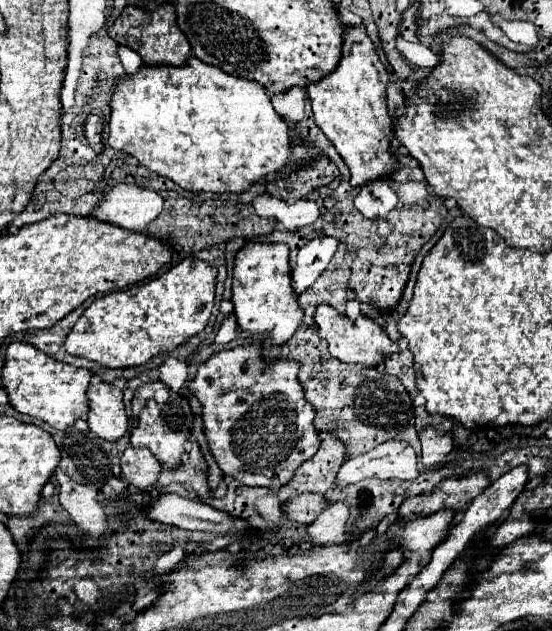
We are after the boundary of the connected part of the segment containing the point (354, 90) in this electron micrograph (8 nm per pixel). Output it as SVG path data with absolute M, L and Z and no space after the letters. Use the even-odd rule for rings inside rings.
M357 26L345 30L343 34L343 58L339 68L307 86L313 120L349 166L351 186L355 188L375 180L389 180L399 168L399 160L391 152L389 144L393 120L387 112L387 84L389 72L381 64L371 38L365 34L365 26Z

